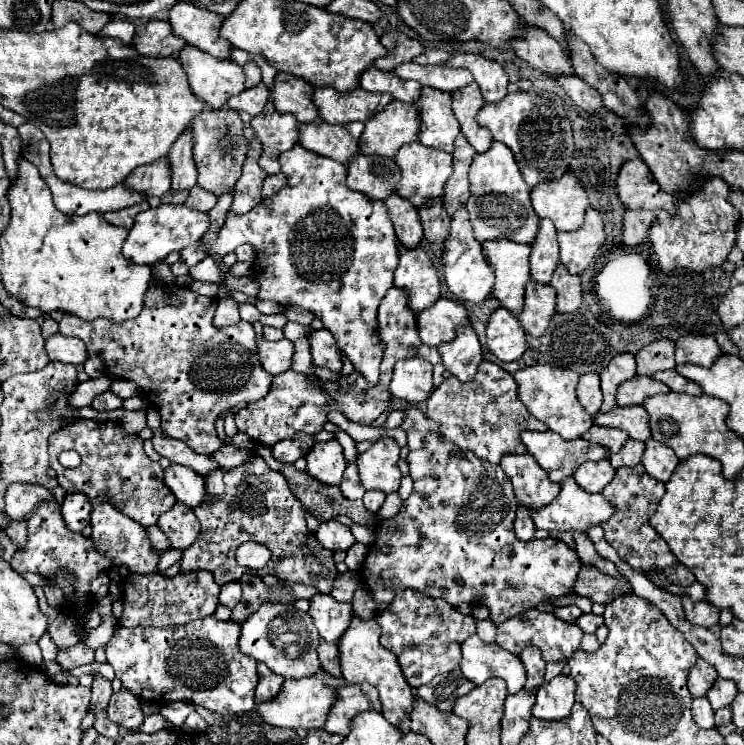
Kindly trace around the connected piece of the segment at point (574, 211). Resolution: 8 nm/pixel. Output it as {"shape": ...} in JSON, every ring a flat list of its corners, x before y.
{"shape":[[564,173,556,181,538,183,530,199,538,217,552,219,558,231,580,229,584,223,584,209,590,205,586,191,572,173]]}

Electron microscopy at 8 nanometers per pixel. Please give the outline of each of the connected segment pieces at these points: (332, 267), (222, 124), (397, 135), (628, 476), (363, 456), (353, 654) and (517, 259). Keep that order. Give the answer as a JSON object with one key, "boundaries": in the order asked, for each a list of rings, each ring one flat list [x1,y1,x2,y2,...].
{"boundaries":[[[298,143,278,157,286,185,272,197,262,199,244,217,226,217,214,243,202,241,208,253,226,255,243,244,250,243,258,255,254,263,254,277,260,283,260,299,272,299,282,307,304,307,322,319,326,329,336,333,342,353,350,359,354,369,364,375,368,385,378,385,378,367,386,343,378,339,378,305,386,291,394,285,392,275,398,265,398,239,392,221,382,201,372,201,364,193,352,191,346,185,346,165,302,149]],[[232,109,202,111,192,121,192,133,196,137,194,157,196,157,196,167,198,167,198,185,202,189,214,191,216,195,234,191,234,185,240,179,242,163,244,163,244,157,248,151,248,141,242,135,240,115]],[[392,101,386,105,384,111,376,113,370,121,366,121,366,129,364,133,360,135,358,139,358,147,362,153,366,155,384,155,384,157,394,157,396,151,406,145,408,141,416,141,416,133,418,133,418,127,420,125,420,119,418,119,418,113,416,113,416,107,412,103,400,103,400,101]],[[642,465,620,467,620,471,616,471,614,479,604,487,602,495,612,507,616,507,616,513,608,521,602,523,604,537,618,551,618,555,624,563,628,563,636,571,658,569,658,571,662,571,664,577,668,577,670,583,680,585,680,587,690,587,696,581,694,573,674,557,674,553,668,549,666,541,662,541,662,537,648,525,650,517,654,515,654,511,664,495,662,481,648,477,648,473]],[[384,437,376,441,368,451,360,453,356,463,364,489,378,489,384,493,398,491,402,479,398,459,400,447,392,437]],[[352,617,350,627,344,631,340,637,338,651,340,651,340,667,342,667,342,677,348,683,360,683,368,681,372,683,378,693,380,693,380,703,382,703,382,715,386,721,392,725,398,725,408,713,412,711,412,701,414,701,414,691,410,685,406,685,402,669,398,665,398,659,394,657,392,651,380,645,380,625,370,619,370,621,360,621,358,617]],[[492,239,484,241,482,249,496,273,492,295,502,307,520,313,524,307,524,285,530,279,530,245,520,245,510,239]]]}

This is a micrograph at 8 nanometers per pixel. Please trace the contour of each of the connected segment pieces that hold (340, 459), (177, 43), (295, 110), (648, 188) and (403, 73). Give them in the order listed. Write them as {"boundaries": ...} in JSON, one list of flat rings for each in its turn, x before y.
{"boundaries":[[[336,439,316,445,316,449,308,453,306,461,306,471,312,473,312,477,316,477,318,481,324,481,326,485,340,485,342,473,348,465,344,449]],[[150,19,136,29,132,45,144,57,172,57,172,59,176,59,176,55,186,45,186,41,172,33,168,21]],[[276,73,274,85,270,89,274,107,280,113,290,113,298,123,316,121,316,105,312,105,314,87,304,79,290,73]],[[642,159,626,161,620,167,616,195,628,209,664,209,674,213,674,197,656,183]],[[402,63,394,69,394,75,400,79,416,79,422,85,436,87,442,91,462,89,472,81,472,73,468,69,452,69,446,65,418,65,418,63]]]}

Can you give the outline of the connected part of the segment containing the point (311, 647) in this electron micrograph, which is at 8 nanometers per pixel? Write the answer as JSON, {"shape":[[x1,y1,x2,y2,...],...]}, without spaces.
{"shape":[[264,603,256,613,252,613,242,623,242,633,238,643,244,655,262,661,276,675,298,679,298,677,310,677,320,671,320,661,316,655,318,639,320,639,318,631,308,613,298,611,294,605]]}

